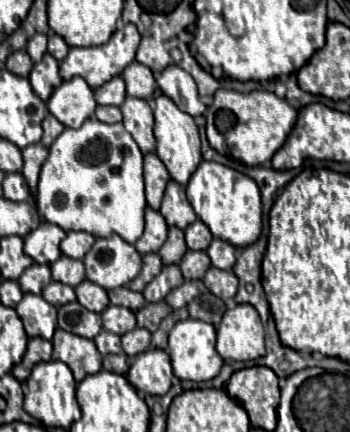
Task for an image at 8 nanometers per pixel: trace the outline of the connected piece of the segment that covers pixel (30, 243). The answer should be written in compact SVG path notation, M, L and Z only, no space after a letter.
M43 221L35 231L25 237L25 253L41 265L51 265L61 257L59 243L63 241L65 231L53 223Z

